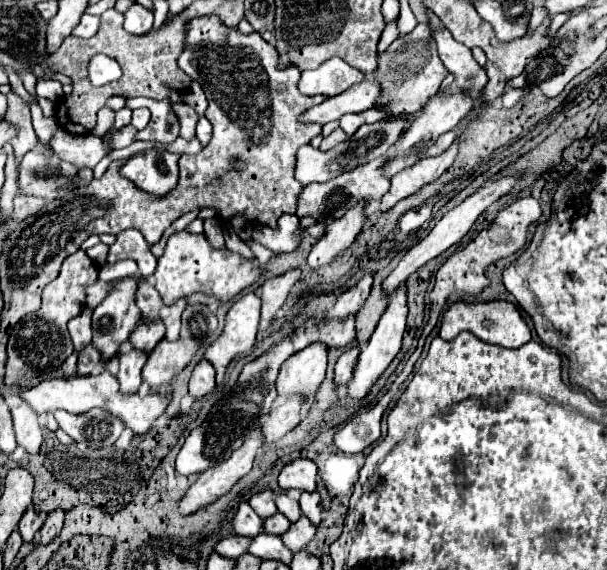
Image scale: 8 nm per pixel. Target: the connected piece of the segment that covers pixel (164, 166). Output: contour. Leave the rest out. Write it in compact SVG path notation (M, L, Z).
M149 148L127 158L127 162L121 166L121 176L149 194L163 196L177 184L177 160L179 154L171 154L161 148Z

